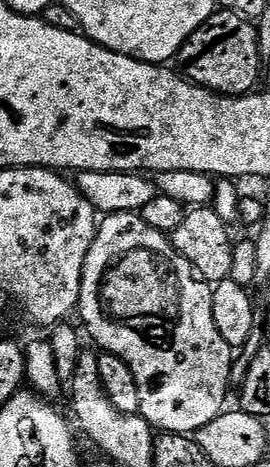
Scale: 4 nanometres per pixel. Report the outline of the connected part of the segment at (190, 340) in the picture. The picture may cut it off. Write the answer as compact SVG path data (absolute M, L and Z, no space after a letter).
M140 213L135 214L107 214L100 219L97 227L97 239L91 244L91 252L87 252L87 260L81 277L81 300L79 315L85 321L89 334L101 345L100 349L106 354L119 356L127 368L131 368L131 376L135 376L135 384L139 384L139 414L150 423L154 431L164 432L166 435L180 434L193 436L203 424L211 424L226 409L225 397L229 394L231 379L233 377L233 364L235 361L234 347L219 336L219 328L215 328L215 312L213 311L213 286L202 280L191 269L188 262L178 261L173 251L173 243L164 234L160 234L147 220L141 218Z

